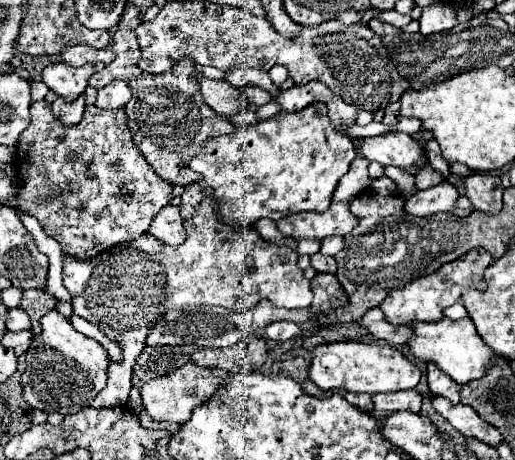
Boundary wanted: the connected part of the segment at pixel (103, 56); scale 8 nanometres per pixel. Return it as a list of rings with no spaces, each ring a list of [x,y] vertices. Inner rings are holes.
[[[77,45],[77,47],[67,47],[67,51],[63,51],[59,59],[71,67],[81,67],[87,63],[111,63],[115,59],[115,53],[111,49],[93,49]]]

